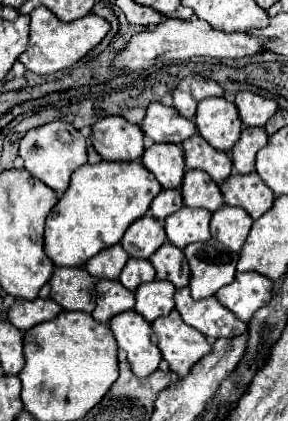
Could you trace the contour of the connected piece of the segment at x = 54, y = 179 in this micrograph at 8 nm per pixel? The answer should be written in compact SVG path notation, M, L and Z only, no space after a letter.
M52 121L38 129L30 129L20 141L20 157L24 159L26 171L62 195L68 189L70 175L86 163L86 139L64 121Z

